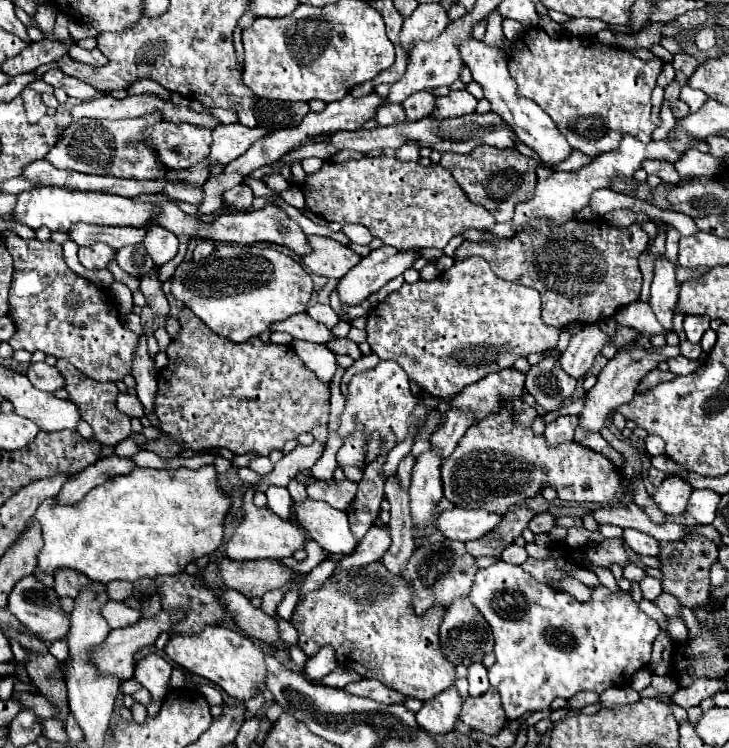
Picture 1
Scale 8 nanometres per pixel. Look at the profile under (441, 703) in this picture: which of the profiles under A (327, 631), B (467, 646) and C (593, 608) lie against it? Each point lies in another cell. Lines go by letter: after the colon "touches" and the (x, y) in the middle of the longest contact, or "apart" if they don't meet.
A: touches (438, 693)
B: apart
C: apart

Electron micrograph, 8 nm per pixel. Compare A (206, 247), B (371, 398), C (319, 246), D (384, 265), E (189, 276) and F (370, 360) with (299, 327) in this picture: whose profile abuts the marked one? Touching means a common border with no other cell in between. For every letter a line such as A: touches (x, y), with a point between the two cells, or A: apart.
A: apart
B: apart
C: apart
D: apart
E: touches (285, 318)
F: apart

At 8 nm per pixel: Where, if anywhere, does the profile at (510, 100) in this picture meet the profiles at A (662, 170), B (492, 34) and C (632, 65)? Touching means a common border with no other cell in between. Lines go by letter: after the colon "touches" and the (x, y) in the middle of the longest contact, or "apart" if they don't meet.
A: apart
B: touches (487, 44)
C: touches (537, 105)

